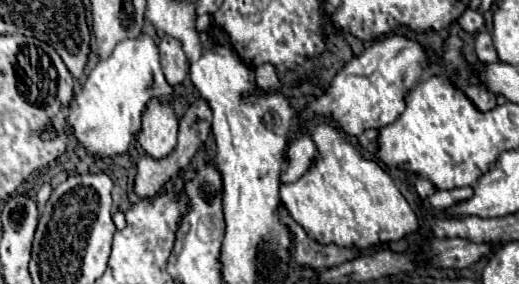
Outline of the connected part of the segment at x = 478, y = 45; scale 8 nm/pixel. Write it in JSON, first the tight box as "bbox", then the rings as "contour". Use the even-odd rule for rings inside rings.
{"bbox":[475,32,499,62],"contour":[[[479,32],[477,34],[477,40],[475,40],[475,52],[477,52],[477,58],[481,62],[499,62],[499,56],[495,52],[495,46],[493,46],[493,40],[491,40],[491,34],[489,32]]]}

